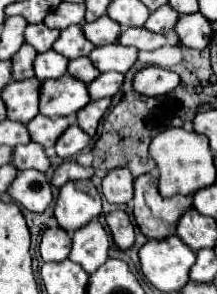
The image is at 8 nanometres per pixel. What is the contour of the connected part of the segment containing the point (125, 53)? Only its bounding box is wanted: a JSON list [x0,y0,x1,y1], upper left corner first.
[89,43,139,73]

